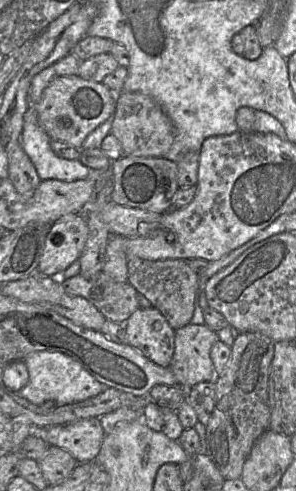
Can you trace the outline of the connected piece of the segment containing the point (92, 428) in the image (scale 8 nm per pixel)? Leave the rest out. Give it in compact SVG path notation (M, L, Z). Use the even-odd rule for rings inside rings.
M87 418L61 426L52 426L38 432L49 445L68 451L78 462L94 462L105 431L100 418Z

